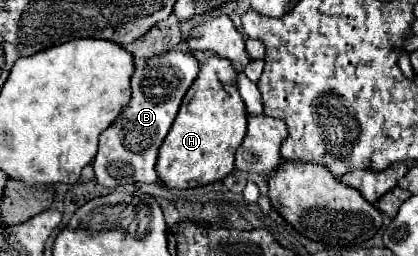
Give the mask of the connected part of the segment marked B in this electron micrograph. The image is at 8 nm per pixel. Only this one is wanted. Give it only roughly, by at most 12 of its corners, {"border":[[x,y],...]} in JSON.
{"border":[[153,56],[99,136],[105,188],[157,180],[157,152],[199,64]]}

